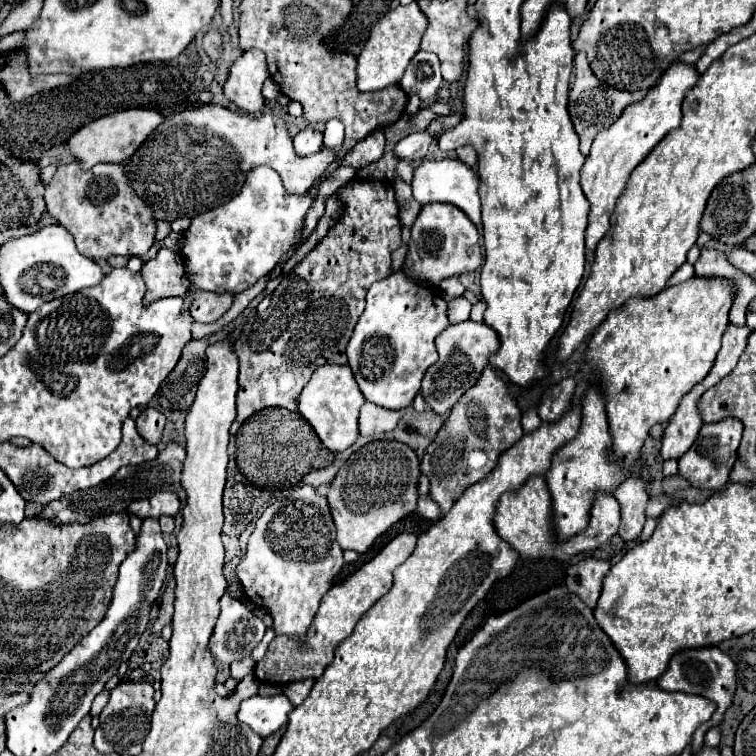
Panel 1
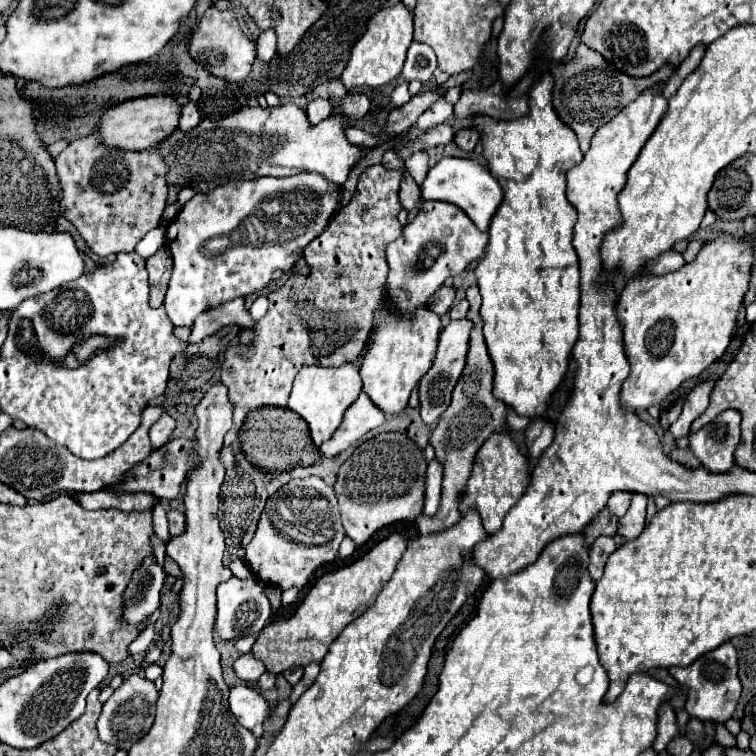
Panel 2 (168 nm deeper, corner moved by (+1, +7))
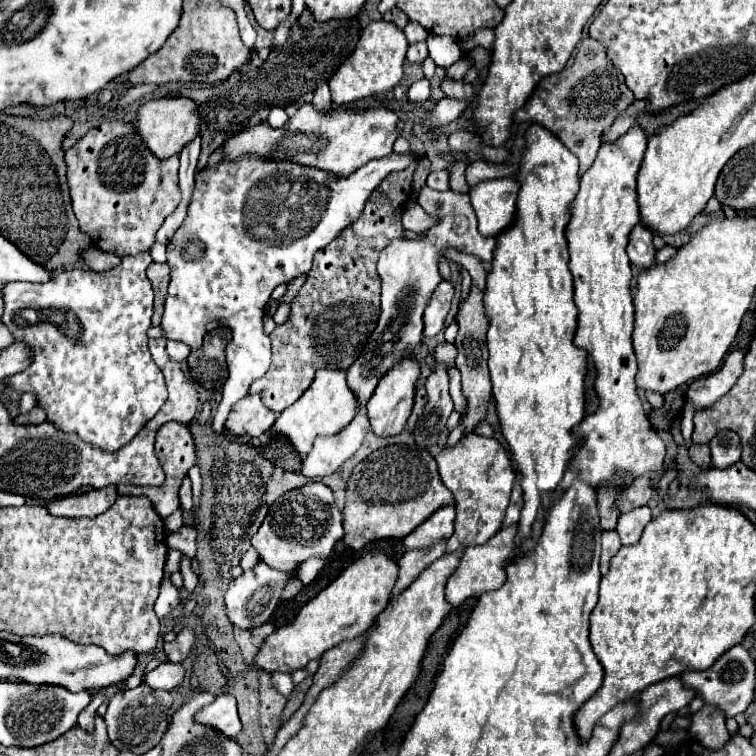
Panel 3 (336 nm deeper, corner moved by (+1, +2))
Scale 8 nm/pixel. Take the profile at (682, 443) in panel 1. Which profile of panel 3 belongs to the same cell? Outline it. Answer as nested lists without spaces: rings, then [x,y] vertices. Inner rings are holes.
[[[732,351],[716,373],[702,377],[690,385],[688,397],[692,401],[694,411],[714,405],[720,397],[724,397],[732,389],[732,385],[742,373],[742,361],[744,361],[744,355],[740,351]]]

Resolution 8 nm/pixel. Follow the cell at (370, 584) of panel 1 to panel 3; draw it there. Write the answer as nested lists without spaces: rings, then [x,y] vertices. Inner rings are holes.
[[[372,553],[356,563],[342,569],[342,573],[314,599],[310,599],[302,613],[290,623],[276,629],[260,647],[256,663],[272,673],[292,673],[302,669],[308,661],[318,659],[324,651],[336,647],[346,639],[356,639],[362,635],[376,619],[376,615],[386,607],[392,587],[398,579],[398,565],[384,553]]]

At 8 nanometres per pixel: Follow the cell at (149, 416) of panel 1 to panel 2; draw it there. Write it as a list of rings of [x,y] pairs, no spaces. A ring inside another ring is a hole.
[[[164,414],[152,428],[150,428],[150,440],[152,440],[152,448],[158,450],[164,444],[168,444],[172,440],[172,432],[176,428],[176,420],[170,414]]]

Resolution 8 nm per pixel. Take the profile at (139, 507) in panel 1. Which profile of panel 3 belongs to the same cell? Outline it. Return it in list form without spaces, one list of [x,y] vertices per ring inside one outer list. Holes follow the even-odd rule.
[[[110,485],[104,489],[92,489],[86,493],[54,499],[52,503],[48,503],[48,511],[52,515],[62,515],[62,517],[96,517],[108,511],[118,497],[120,497],[118,487]]]

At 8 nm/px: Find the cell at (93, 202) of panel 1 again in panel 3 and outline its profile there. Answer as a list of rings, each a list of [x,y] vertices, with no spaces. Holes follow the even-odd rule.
[[[106,121],[100,127],[90,129],[78,143],[66,151],[66,179],[70,189],[72,207],[76,219],[80,221],[80,231],[90,235],[92,245],[106,253],[120,253],[124,255],[138,255],[148,251],[154,243],[156,231],[164,223],[164,219],[176,209],[180,201],[178,189],[178,157],[172,159],[156,159],[134,127],[122,121]]]

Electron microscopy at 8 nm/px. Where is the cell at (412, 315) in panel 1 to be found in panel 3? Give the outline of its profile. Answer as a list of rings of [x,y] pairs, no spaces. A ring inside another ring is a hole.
[[[406,355],[406,359],[400,359],[390,371],[386,371],[386,375],[378,381],[378,389],[374,389],[374,395],[368,399],[366,403],[366,411],[370,413],[370,425],[372,431],[378,437],[388,437],[388,435],[396,435],[402,433],[406,427],[406,421],[412,413],[412,405],[414,405],[414,389],[416,389],[416,381],[420,377],[420,363],[412,357]]]

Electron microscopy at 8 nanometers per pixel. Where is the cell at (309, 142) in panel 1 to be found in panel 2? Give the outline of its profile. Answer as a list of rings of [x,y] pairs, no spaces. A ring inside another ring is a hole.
[[[314,98],[314,100],[308,102],[306,112],[308,112],[310,122],[318,124],[318,122],[322,122],[324,118],[328,118],[328,116],[334,112],[334,108],[336,108],[336,104],[334,104],[332,100],[326,100],[326,98]]]

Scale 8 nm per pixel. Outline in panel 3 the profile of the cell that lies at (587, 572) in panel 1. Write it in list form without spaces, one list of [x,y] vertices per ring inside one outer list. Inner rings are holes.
[[[604,531],[602,533],[602,559],[600,559],[600,573],[602,575],[608,573],[608,563],[620,547],[622,547],[622,543],[620,543],[616,531]]]

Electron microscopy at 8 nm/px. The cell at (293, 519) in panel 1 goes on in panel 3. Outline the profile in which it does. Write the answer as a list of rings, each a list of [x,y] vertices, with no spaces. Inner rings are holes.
[[[316,479],[272,503],[262,527],[252,537],[252,547],[266,565],[290,573],[312,555],[332,555],[342,537],[342,509],[336,505],[332,489]]]

